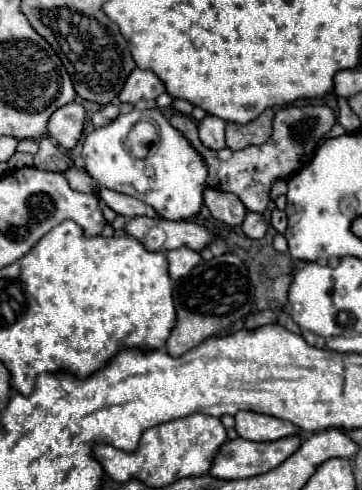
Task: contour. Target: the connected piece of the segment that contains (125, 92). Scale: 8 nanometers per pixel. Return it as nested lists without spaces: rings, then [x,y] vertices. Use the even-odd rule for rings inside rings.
[[[135,68],[133,74],[129,74],[129,78],[127,78],[127,82],[119,94],[119,100],[137,104],[139,100],[155,100],[163,92],[165,92],[163,82],[151,70]]]

